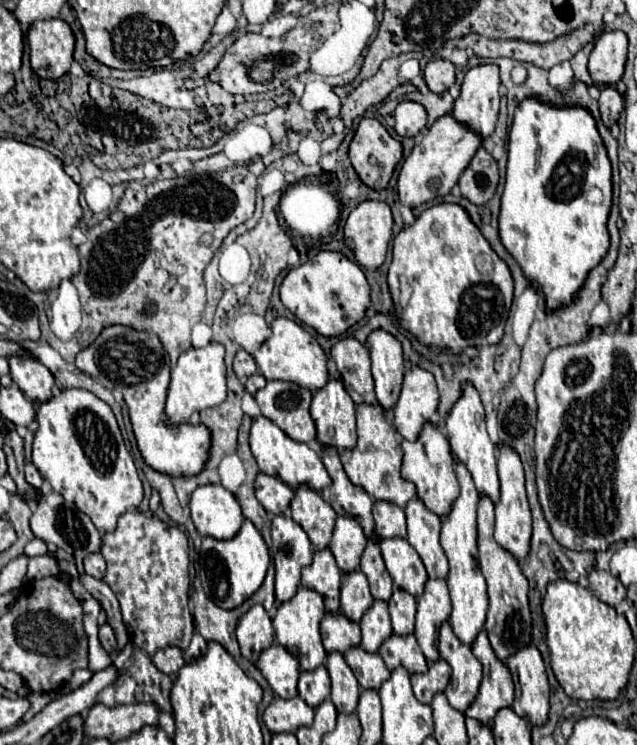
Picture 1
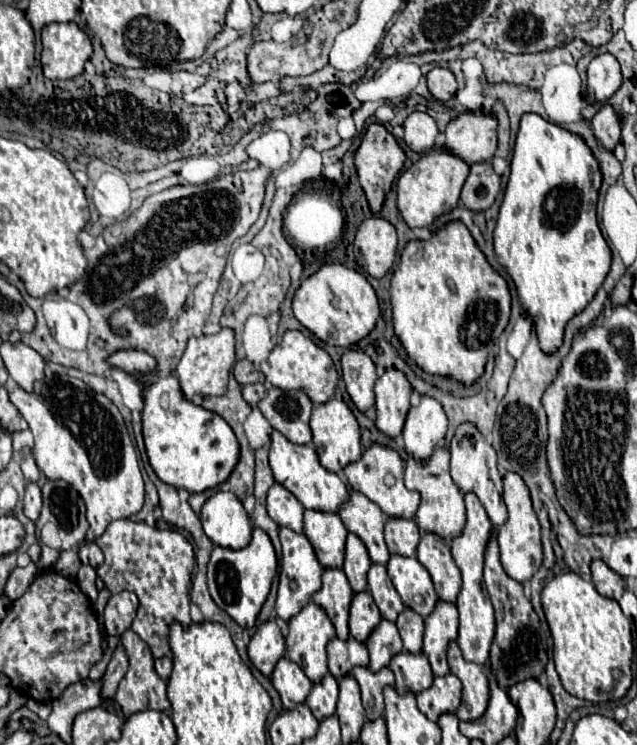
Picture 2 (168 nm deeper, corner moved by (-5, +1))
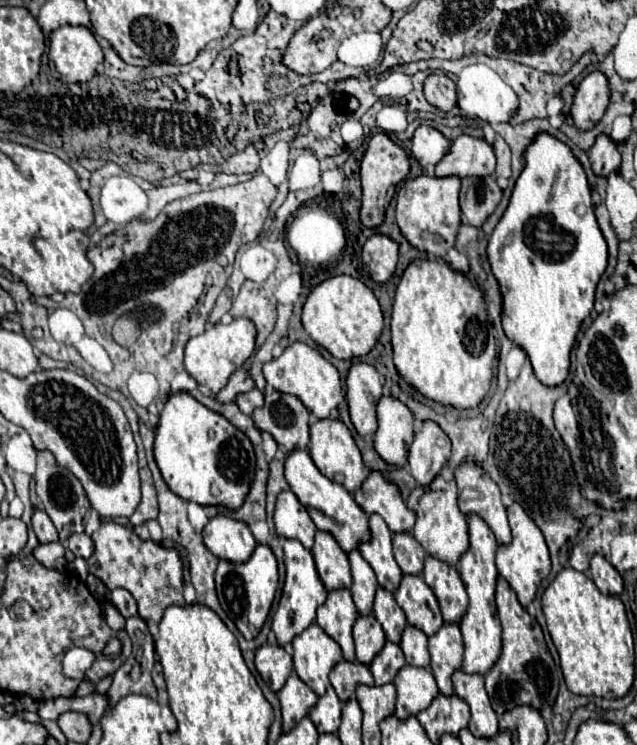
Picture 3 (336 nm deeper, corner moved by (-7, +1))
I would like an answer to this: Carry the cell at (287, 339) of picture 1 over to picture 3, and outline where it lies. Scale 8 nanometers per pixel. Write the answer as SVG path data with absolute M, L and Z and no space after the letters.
M300 341L288 345L280 357L264 363L264 377L266 377L268 385L272 385L276 391L292 393L292 395L300 397L300 401L318 419L330 417L332 411L344 401L342 381L340 381L336 367L328 359L324 359L316 349L312 349Z

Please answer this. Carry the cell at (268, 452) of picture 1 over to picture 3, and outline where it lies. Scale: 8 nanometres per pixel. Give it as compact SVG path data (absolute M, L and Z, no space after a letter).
M290 451L284 461L284 477L298 497L298 501L308 509L314 525L320 531L328 531L336 537L340 547L348 553L358 547L360 539L368 539L368 515L360 509L360 505L352 499L352 495L340 485L324 477L318 467L314 465L310 453L304 451Z

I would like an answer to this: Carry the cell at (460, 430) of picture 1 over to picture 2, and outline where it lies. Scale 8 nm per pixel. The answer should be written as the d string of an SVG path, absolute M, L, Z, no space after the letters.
M462 423L454 433L450 453L452 453L450 473L460 493L474 493L478 501L482 503L482 507L486 509L492 525L494 527L504 525L508 519L508 513L502 501L502 477L496 467L496 451L492 449L492 445L484 439L484 435L472 423Z

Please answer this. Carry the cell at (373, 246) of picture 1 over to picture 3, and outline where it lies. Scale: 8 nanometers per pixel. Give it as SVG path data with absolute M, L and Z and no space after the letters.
M382 233L370 235L362 247L364 271L376 283L384 283L392 277L396 263L398 263L398 243Z

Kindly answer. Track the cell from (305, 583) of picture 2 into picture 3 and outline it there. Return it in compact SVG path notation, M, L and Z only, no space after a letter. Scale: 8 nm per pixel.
M296 539L284 541L284 559L286 559L286 583L282 589L278 609L272 619L272 629L274 629L280 645L290 643L300 631L304 631L316 619L316 607L320 603L324 603L326 595L328 595L322 579L318 577L312 553L300 541L296 541Z

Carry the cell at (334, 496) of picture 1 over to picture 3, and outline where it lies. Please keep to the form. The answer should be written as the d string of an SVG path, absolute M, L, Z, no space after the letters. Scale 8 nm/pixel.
M376 513L368 515L368 525L370 525L370 539L360 541L358 549L374 569L380 587L396 591L396 583L400 583L402 571L392 555L392 533L386 521Z

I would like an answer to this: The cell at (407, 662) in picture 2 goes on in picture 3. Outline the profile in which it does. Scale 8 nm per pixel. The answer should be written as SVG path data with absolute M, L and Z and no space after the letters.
M404 665L396 673L396 689L398 689L398 699L396 699L396 715L400 719L408 715L416 715L428 703L440 695L438 685L434 681L434 675L428 667L414 667L414 665Z

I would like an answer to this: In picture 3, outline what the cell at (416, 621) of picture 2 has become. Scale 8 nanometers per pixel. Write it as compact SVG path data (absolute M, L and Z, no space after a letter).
M408 625L404 629L404 633L402 633L400 647L402 647L404 655L406 655L406 663L412 663L416 667L428 667L430 665L428 637L420 629Z

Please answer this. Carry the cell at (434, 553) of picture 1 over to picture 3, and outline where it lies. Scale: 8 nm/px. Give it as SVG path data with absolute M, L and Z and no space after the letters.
M428 555L422 577L432 587L434 595L438 597L444 621L458 623L460 615L464 615L468 607L468 595L456 567Z

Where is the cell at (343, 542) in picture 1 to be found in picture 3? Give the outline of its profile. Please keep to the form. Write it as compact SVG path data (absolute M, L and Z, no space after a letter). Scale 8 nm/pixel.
M352 549L348 553L348 559L350 559L350 565L352 565L352 579L354 579L350 591L352 591L354 603L358 607L358 613L366 615L366 613L372 611L372 599L374 599L378 581L376 581L376 575L374 575L372 567L360 555L358 549Z

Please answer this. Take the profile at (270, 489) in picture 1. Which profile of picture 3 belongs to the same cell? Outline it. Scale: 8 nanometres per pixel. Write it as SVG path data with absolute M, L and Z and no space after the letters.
M286 489L276 499L274 509L276 531L288 539L298 539L304 547L312 549L316 525L312 523L306 507L296 499L296 495Z

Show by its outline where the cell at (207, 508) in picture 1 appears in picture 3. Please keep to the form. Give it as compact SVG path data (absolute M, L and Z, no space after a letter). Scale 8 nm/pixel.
M216 515L202 529L206 547L220 559L242 563L252 555L256 541L250 527L244 521Z

